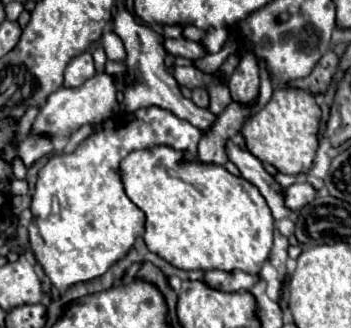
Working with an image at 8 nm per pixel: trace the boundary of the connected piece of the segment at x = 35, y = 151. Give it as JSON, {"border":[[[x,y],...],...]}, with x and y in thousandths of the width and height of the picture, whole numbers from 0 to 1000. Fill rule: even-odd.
{"border":[[[71,418],[54,436],[54,485],[83,515],[105,485],[145,466],[145,454],[151,454],[151,436],[123,436],[123,424],[77,424]]]}

